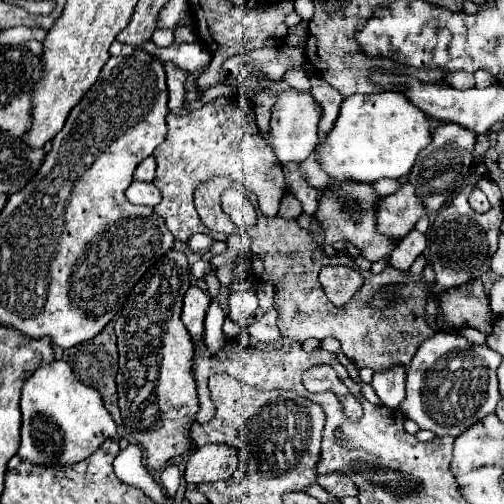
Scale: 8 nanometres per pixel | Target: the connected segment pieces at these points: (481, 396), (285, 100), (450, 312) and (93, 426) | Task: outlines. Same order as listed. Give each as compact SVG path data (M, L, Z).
M438 332L428 338L412 358L406 374L406 398L398 410L422 430L460 436L496 410L500 400L496 368L500 362L502 356L488 346L470 344L466 338L452 332Z
M286 90L280 92L276 98L276 104L272 106L272 118L270 118L270 130L268 130L268 146L274 150L280 164L290 162L304 162L312 150L318 144L318 122L320 122L322 110L318 102L312 98L310 92L300 90Z
M480 280L444 292L440 296L440 310L448 326L470 326L484 334L492 332L488 296Z
M64 360L42 366L22 390L22 442L18 456L36 466L72 466L86 460L100 444L116 434L116 424L102 404L100 394L80 384Z

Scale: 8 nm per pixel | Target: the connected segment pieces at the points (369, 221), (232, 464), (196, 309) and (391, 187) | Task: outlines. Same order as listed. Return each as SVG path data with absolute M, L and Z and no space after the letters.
M336 182L330 186L328 192L322 194L320 198L320 206L316 212L316 220L320 222L320 226L326 232L326 246L334 246L334 244L352 244L360 250L360 254L370 260L376 262L384 256L388 256L396 244L382 236L380 232L374 230L374 222L376 222L376 202L378 202L378 194L374 192L374 188L370 184L356 184L356 182Z
M204 444L190 456L184 478L186 482L216 482L216 478L230 478L236 470L236 450L226 444Z
M198 286L188 288L188 292L184 296L182 322L188 328L194 342L204 334L204 316L206 316L210 302L212 302L212 298Z
M384 178L384 180L378 180L376 184L374 184L374 188L376 188L376 192L380 194L380 196L386 196L386 194L392 194L394 190L398 190L402 184L398 182L398 180L390 180L390 178Z

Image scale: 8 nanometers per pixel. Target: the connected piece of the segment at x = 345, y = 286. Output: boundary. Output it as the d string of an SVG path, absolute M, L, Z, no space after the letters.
M324 266L320 270L320 284L326 296L336 304L344 306L354 292L364 284L362 274L348 266Z

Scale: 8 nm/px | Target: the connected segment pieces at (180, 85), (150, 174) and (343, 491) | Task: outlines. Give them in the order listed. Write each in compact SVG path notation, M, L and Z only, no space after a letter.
M170 62L164 64L164 70L166 70L166 80L168 80L168 92L170 92L168 108L170 108L170 110L182 108L184 94L186 94L186 90L184 90L184 80L186 80L188 72L182 72L182 68L172 66Z
M148 156L134 170L134 178L136 180L142 180L142 182L152 182L154 180L154 172L156 172L156 160L152 156Z
M338 472L326 474L326 476L318 476L316 484L320 484L326 492L330 492L336 498L342 498L342 496L358 496L356 484L350 478L346 478L344 474L338 474Z

